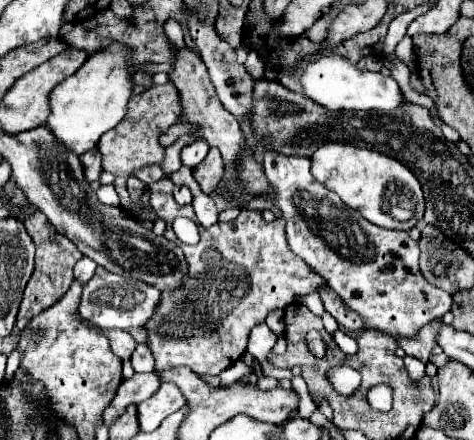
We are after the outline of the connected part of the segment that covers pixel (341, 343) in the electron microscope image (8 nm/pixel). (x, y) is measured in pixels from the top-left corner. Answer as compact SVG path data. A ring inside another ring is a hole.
M338 329L338 331L334 333L334 341L336 341L336 345L338 345L344 353L356 353L356 351L358 351L356 339L350 337L350 335L346 335L342 329Z

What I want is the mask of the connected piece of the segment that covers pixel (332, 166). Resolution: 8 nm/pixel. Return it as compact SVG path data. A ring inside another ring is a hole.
M326 143L312 155L312 175L330 191L338 193L348 207L360 211L364 219L378 227L410 231L424 215L424 193L418 179L400 161L378 151L344 143ZM384 203L390 203L390 215L382 209Z

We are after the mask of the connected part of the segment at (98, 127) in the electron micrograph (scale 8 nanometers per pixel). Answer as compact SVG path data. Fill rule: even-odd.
M116 43L106 51L90 55L72 77L64 79L54 87L54 91L50 91L50 115L44 125L66 149L82 155L96 147L104 131L110 131L122 121L126 115L126 103L132 95L128 59L130 51Z

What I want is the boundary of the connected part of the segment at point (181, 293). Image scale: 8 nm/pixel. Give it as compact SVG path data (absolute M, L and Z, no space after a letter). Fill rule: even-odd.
M160 179L158 183L152 183L150 185L150 205L156 214L160 218L166 219L166 223L168 223L164 235L182 247L182 251L184 251L184 255L186 255L186 263L188 263L188 273L186 273L186 277L184 277L186 281L184 281L182 289L176 289L176 291L162 291L162 295L160 295L160 303L156 305L154 315L146 321L146 327L144 327L146 333L148 333L148 341L146 341L146 345L150 347L150 351L152 351L152 355L154 355L156 371L164 371L164 369L170 369L170 367L188 367L188 369L192 369L192 371L196 371L196 373L218 375L220 371L228 369L234 361L238 361L238 359L242 357L242 353L246 351L246 343L248 343L250 329L252 329L254 325L258 325L258 323L264 323L264 319L268 317L268 313L270 313L272 309L284 309L284 307L288 307L296 297L318 291L322 285L326 285L326 281L324 281L318 273L314 273L314 271L312 271L312 269L310 269L310 267L308 267L298 255L294 255L294 253L290 251L290 247L288 247L288 243L286 243L286 231L284 231L284 221L282 221L282 219L274 219L272 223L266 223L266 221L262 219L260 211L240 211L240 215L238 215L236 219L232 219L232 221L228 221L228 223L216 223L216 225L204 229L204 227L198 225L192 205L184 205L184 207L180 207L180 205L174 201L174 197L172 197L172 189L174 189L174 183L172 183L170 179ZM178 216L188 217L188 219L192 219L192 221L198 225L198 229L200 229L200 241L198 241L198 245L184 245L184 243L174 235L170 221Z

